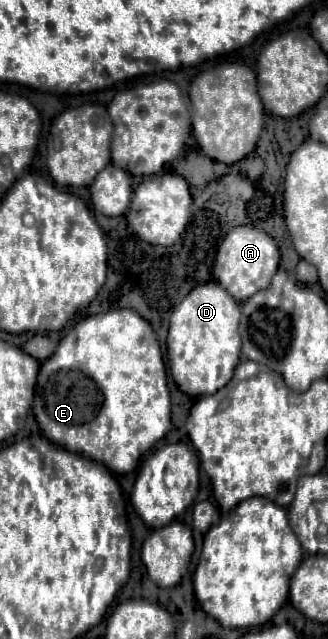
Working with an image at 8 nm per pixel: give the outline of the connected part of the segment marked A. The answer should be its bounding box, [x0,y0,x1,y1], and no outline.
[213,225,279,301]

